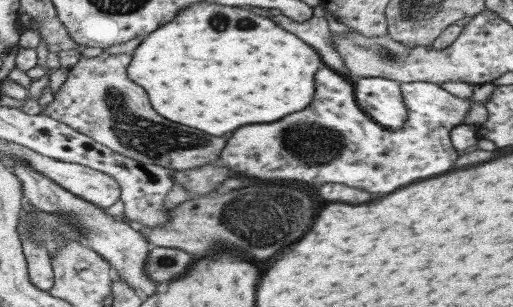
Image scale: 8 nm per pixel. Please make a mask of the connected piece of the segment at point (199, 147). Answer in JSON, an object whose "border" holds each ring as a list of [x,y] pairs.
{"border":[[[101,52],[91,58],[80,55],[77,63],[67,69],[67,77],[59,92],[53,95],[53,99],[40,113],[63,122],[125,157],[144,164],[158,165],[169,171],[193,169],[215,161],[227,137],[207,137],[205,133],[159,117],[149,107],[143,89],[127,78],[126,67],[129,61],[131,55],[127,53],[109,55]]]}

